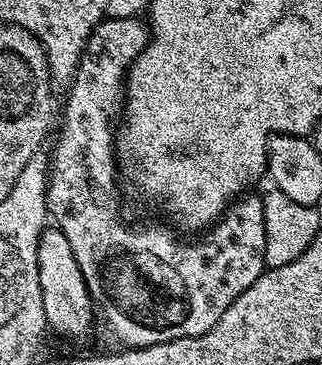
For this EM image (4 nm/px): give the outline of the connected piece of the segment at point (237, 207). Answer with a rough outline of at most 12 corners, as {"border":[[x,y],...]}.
{"border":[[142,18],[95,24],[47,210],[124,348],[197,337],[265,270],[263,200],[206,232],[119,219]]}

